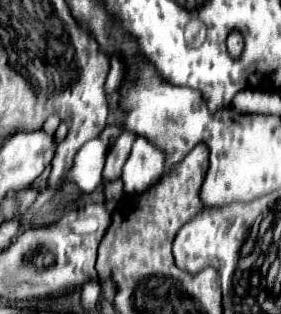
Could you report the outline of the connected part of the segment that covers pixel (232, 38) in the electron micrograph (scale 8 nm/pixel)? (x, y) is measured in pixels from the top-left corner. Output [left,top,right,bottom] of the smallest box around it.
[226,30,244,57]

